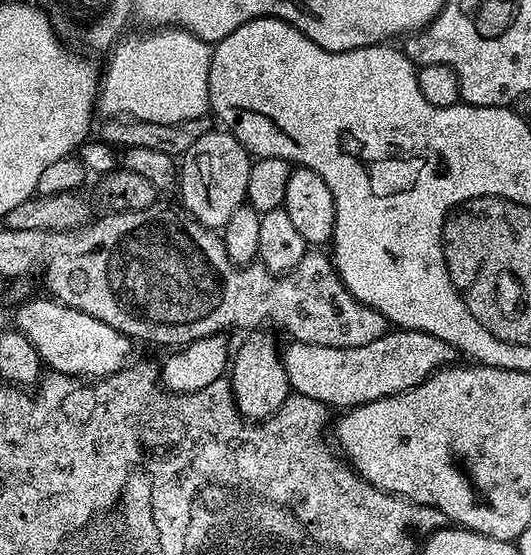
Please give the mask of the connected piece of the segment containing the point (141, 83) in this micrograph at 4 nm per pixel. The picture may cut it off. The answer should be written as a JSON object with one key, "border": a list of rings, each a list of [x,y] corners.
{"border":[[[170,26],[147,30],[144,36],[129,36],[110,53],[107,72],[105,68],[101,76],[98,111],[107,118],[122,116],[145,122],[189,122],[208,115],[212,45],[192,32]]]}

